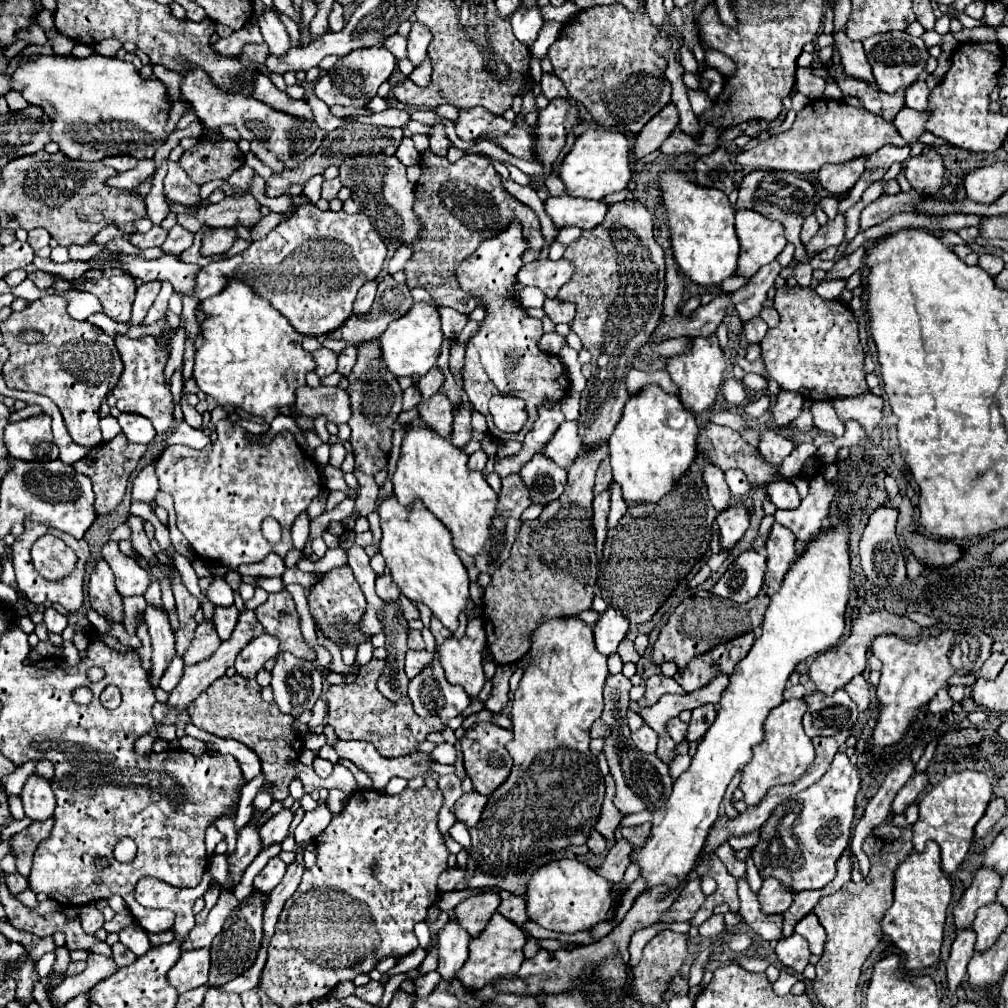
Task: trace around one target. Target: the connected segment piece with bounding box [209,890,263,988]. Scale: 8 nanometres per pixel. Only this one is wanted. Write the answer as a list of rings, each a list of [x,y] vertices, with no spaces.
[[[255,890],[253,898],[243,900],[239,906],[241,912],[235,918],[229,918],[223,924],[223,930],[215,936],[211,944],[211,970],[209,970],[209,986],[223,986],[225,982],[241,976],[247,972],[261,948],[261,938],[263,938],[263,908],[259,904],[259,892]]]

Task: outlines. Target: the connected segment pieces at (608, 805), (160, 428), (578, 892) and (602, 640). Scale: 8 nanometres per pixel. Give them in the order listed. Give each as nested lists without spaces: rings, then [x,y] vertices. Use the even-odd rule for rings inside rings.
[[[611,774],[605,776],[605,786],[607,786],[607,794],[605,794],[605,802],[601,808],[601,818],[597,822],[597,832],[607,840],[607,842],[615,842],[619,824],[623,820],[623,814],[613,806],[613,798],[615,798],[615,782],[611,780]]]
[[[123,334],[115,336],[115,346],[123,360],[123,374],[119,384],[113,388],[113,396],[117,398],[117,408],[121,412],[141,414],[151,420],[157,434],[167,434],[173,430],[173,394],[169,392],[169,382],[163,376],[169,352],[159,346],[159,342],[153,336],[141,336],[141,338],[127,338]]]
[[[555,860],[539,868],[527,882],[525,900],[529,918],[533,922],[561,934],[591,930],[595,924],[607,920],[607,914],[613,906],[609,882],[579,860]]]
[[[609,608],[605,614],[599,616],[597,624],[593,626],[593,636],[597,650],[601,654],[613,654],[619,646],[619,642],[625,638],[629,630],[629,622],[625,616],[621,616],[617,610]]]

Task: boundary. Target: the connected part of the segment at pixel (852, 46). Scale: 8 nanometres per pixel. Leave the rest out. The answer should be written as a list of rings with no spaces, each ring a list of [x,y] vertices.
[[[845,30],[835,32],[833,38],[835,38],[835,48],[841,56],[841,64],[845,68],[845,74],[851,76],[851,78],[869,82],[869,84],[875,82],[873,72],[871,72],[871,64],[869,64],[865,52],[863,52],[863,44],[855,42],[855,40],[849,40],[845,36]]]

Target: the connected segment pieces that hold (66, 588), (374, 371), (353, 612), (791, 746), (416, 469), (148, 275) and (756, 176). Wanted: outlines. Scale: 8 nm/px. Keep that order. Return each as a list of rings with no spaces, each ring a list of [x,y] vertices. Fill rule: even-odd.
[[[25,524],[25,532],[23,536],[19,536],[13,544],[13,566],[15,566],[15,574],[17,574],[17,584],[19,584],[19,590],[23,594],[27,594],[27,598],[33,602],[33,604],[45,604],[45,602],[51,602],[51,604],[57,604],[61,606],[65,612],[79,612],[81,606],[83,606],[83,578],[85,578],[85,566],[89,562],[89,544],[87,540],[77,540],[73,538],[71,534],[65,534],[65,532],[59,532],[59,530],[53,530],[53,528],[47,528],[43,524]],[[43,534],[53,534],[57,538],[61,538],[67,546],[71,546],[75,550],[75,554],[79,556],[79,564],[75,568],[75,572],[71,572],[67,578],[59,580],[59,582],[49,582],[49,580],[43,580],[35,570],[33,570],[33,564],[31,564],[31,556],[29,556],[29,550],[31,546],[35,544],[35,540],[39,540],[39,536]]]
[[[367,342],[363,346],[357,348],[359,356],[357,356],[357,364],[351,370],[351,374],[347,376],[349,380],[349,388],[347,392],[351,394],[351,410],[353,416],[349,420],[351,426],[351,446],[355,450],[355,468],[359,468],[361,472],[375,476],[377,472],[381,472],[387,462],[389,462],[389,454],[391,454],[391,440],[393,440],[393,424],[401,412],[401,388],[397,384],[397,378],[391,376],[391,372],[387,372],[383,368],[383,364],[379,362],[379,342]]]
[[[347,564],[341,568],[333,568],[327,574],[323,574],[323,580],[311,590],[311,594],[307,596],[307,602],[309,602],[309,610],[311,610],[315,624],[337,646],[347,646],[347,644],[359,646],[363,642],[371,642],[371,636],[367,636],[365,632],[359,632],[359,624],[363,620],[367,600],[361,592],[359,584],[355,582],[353,570]]]
[[[791,698],[783,704],[779,704],[777,708],[773,708],[773,712],[767,716],[765,720],[765,740],[753,748],[753,758],[751,762],[743,768],[743,778],[741,778],[741,792],[743,792],[743,802],[747,806],[757,806],[761,802],[761,798],[779,784],[791,784],[795,780],[799,780],[805,770],[809,768],[809,764],[815,758],[815,750],[811,744],[811,738],[803,732],[803,724],[801,718],[805,714],[807,704],[799,698]]]
[[[407,424],[405,430],[407,434],[393,474],[395,498],[403,506],[411,506],[415,498],[421,500],[425,508],[449,528],[453,546],[469,556],[477,556],[485,546],[485,540],[491,538],[491,516],[495,514],[497,494],[485,482],[481,472],[467,470],[467,454],[455,448],[449,438],[441,438],[423,424]]]
[[[121,256],[123,270],[131,276],[139,276],[143,282],[149,280],[167,280],[175,290],[195,296],[195,272],[199,272],[197,264],[185,264],[175,256],[161,256],[157,260],[145,260],[139,256]]]
[[[753,170],[747,174],[739,186],[739,200],[735,208],[751,208],[765,218],[779,220],[785,226],[785,238],[795,244],[794,257],[800,263],[810,263],[800,241],[801,226],[807,216],[815,212],[815,188],[809,180],[799,178],[789,172],[767,172],[767,170]]]

